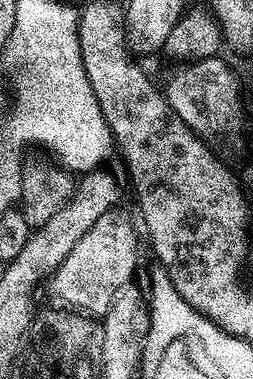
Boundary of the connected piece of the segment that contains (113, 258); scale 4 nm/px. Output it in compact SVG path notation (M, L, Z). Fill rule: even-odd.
M120 208L100 216L96 223L73 245L50 285L69 307L92 316L102 316L132 278L138 262L138 240L133 224Z

